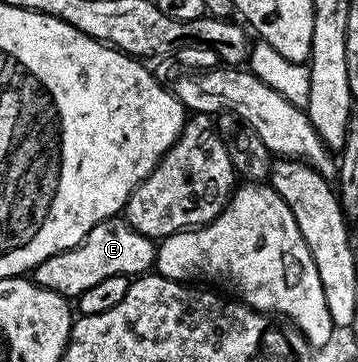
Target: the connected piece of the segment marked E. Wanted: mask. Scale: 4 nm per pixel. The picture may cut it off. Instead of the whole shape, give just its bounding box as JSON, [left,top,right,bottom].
[31,217,157,297]

